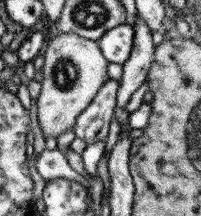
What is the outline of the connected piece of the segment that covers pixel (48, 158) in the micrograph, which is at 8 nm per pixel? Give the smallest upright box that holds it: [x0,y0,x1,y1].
[35,149,91,194]

